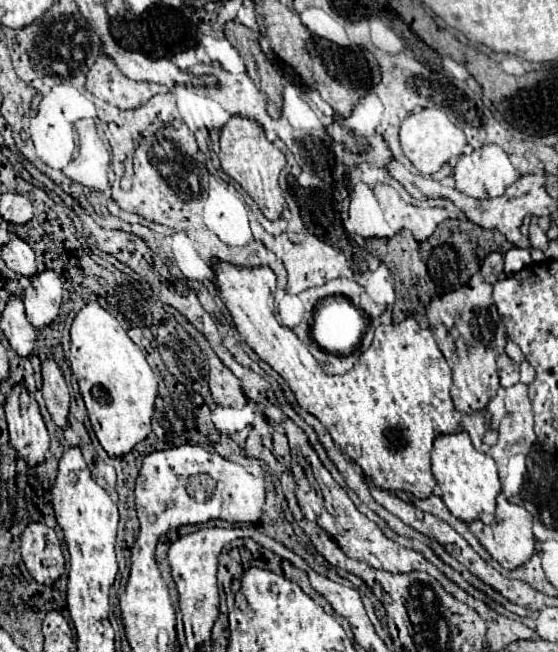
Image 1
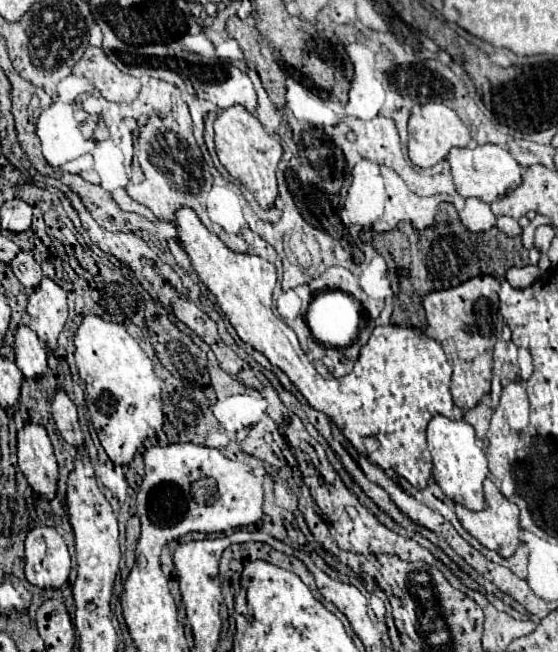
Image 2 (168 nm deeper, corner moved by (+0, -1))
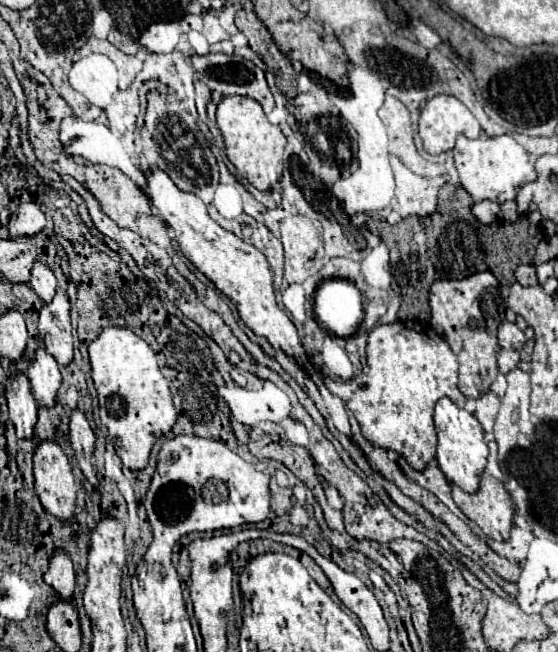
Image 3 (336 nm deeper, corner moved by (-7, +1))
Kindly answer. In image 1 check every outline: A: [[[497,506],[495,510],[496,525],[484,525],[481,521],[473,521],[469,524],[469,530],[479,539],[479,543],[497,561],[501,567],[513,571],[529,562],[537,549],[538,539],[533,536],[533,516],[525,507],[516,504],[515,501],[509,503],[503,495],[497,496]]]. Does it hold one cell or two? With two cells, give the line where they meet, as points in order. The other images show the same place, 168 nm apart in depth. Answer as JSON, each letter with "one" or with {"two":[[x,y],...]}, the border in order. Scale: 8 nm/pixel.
{"A":"one"}

